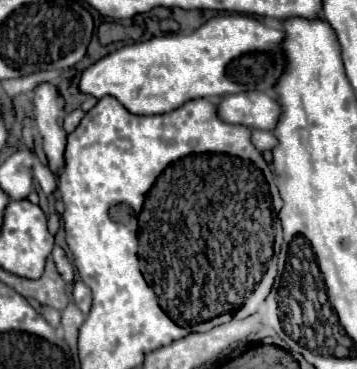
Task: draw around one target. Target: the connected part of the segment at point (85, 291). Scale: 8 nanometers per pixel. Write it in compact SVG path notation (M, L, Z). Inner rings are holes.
M76 282L72 294L74 294L74 302L82 310L82 314L88 314L90 306L92 306L92 292L90 292L90 288L84 282Z

